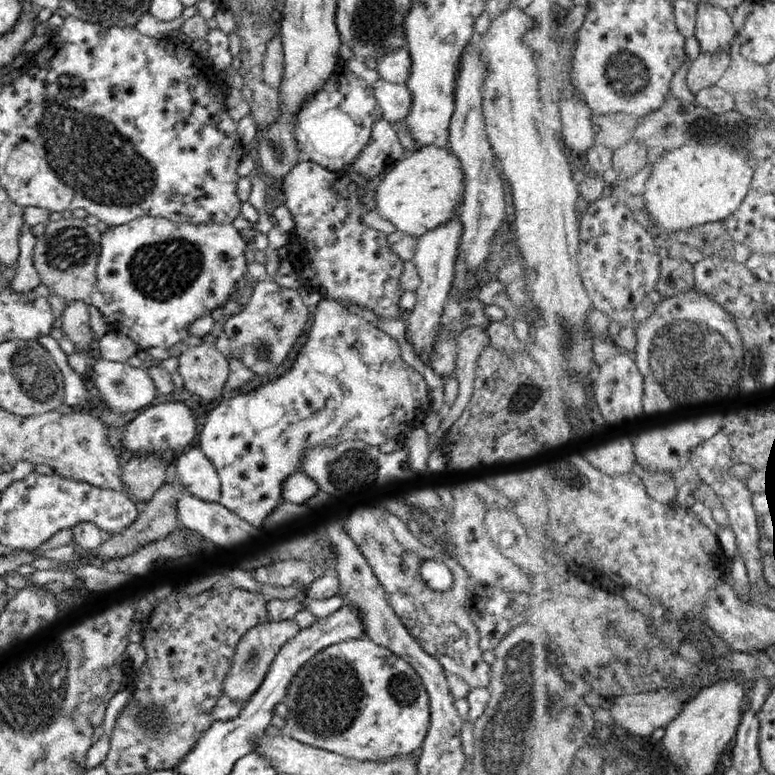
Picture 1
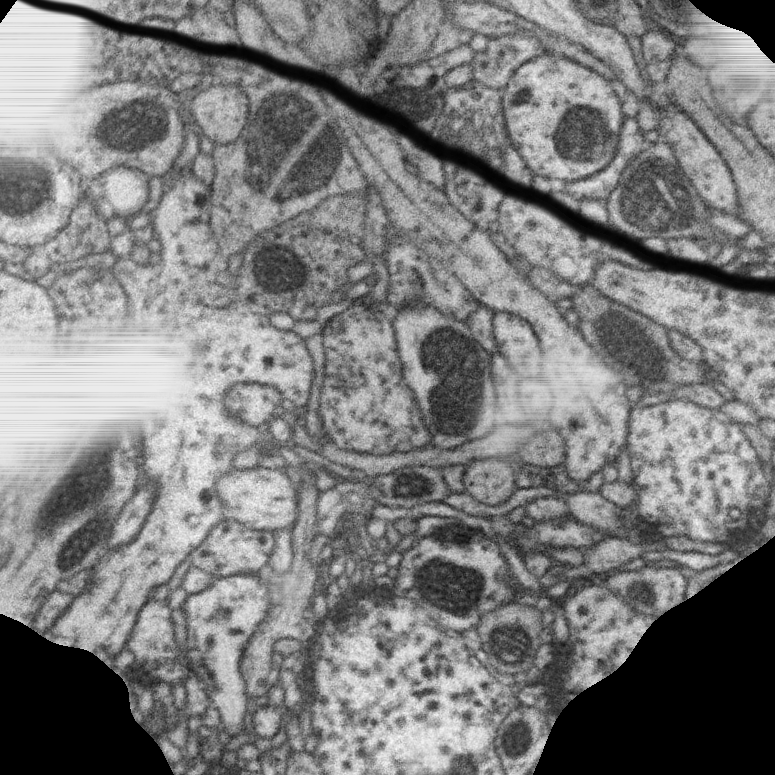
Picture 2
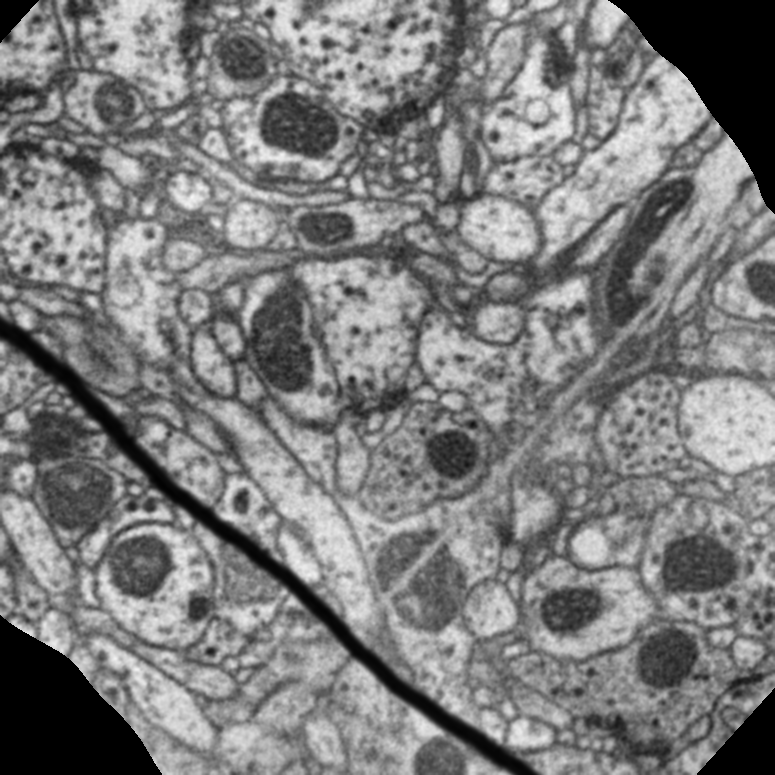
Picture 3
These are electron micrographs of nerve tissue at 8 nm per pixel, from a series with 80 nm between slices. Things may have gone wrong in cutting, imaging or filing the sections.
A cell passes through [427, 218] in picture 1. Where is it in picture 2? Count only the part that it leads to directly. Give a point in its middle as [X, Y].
[264, 498]

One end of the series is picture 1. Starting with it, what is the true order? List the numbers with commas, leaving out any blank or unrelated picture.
1, 3, 2

